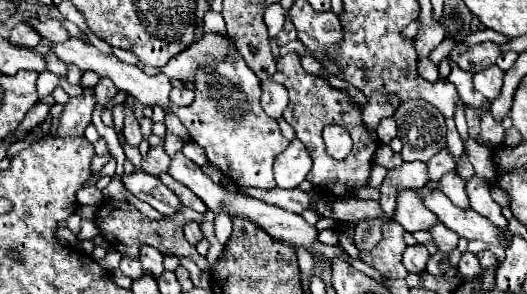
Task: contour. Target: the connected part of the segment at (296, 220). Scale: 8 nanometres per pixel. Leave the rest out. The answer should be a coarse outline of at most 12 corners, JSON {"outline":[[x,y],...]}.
{"outline":[[182,153],[168,173],[218,215],[256,223],[316,261],[318,231],[300,215],[214,183]]}

